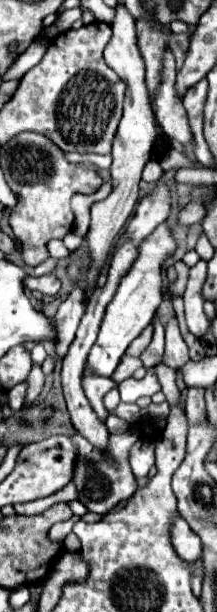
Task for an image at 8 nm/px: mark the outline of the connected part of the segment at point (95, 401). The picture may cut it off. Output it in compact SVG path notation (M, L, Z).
M87 373L87 375L83 377L85 395L87 395L93 411L97 413L97 417L107 419L109 411L107 411L105 405L103 405L103 395L105 395L109 389L113 389L113 387L117 387L117 383L111 381L111 377L97 377L97 375L91 375L91 373Z

